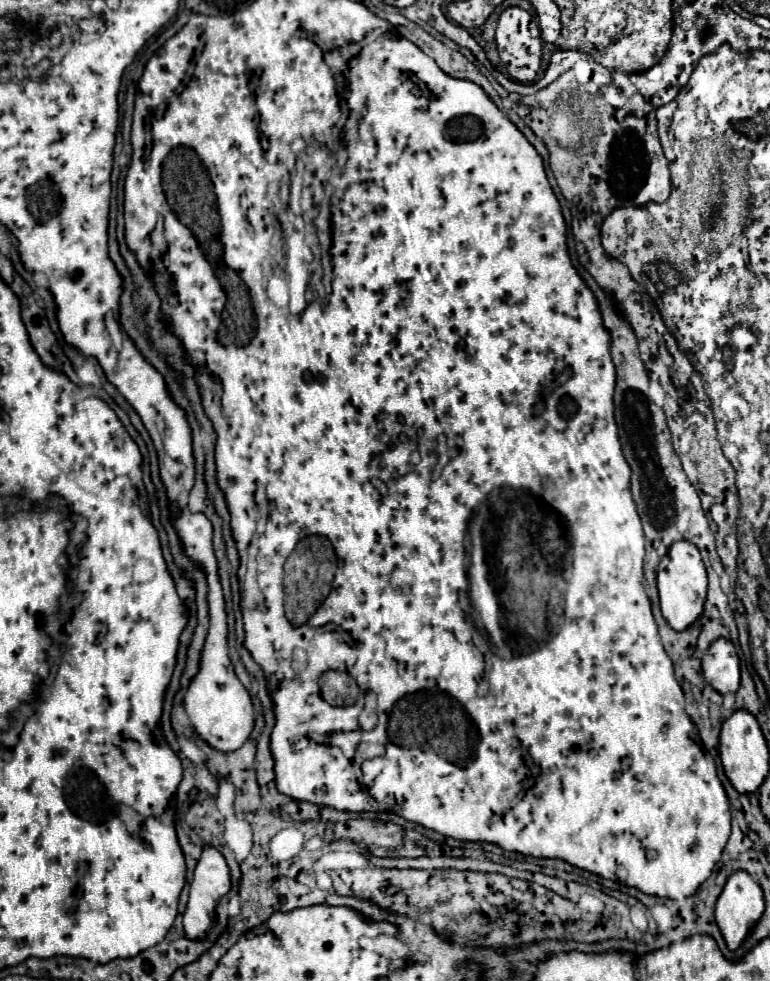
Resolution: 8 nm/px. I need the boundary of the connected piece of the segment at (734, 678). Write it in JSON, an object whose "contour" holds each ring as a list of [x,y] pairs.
{"contour":[[[716,639],[702,659],[702,673],[718,693],[734,693],[740,687],[740,659],[730,639]]]}

